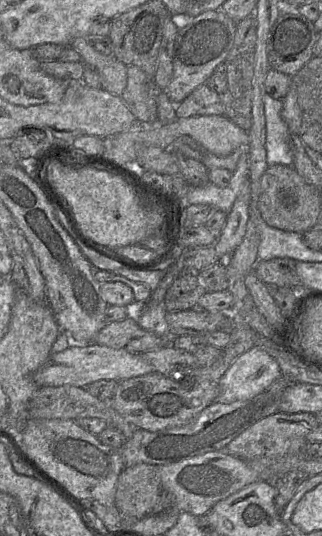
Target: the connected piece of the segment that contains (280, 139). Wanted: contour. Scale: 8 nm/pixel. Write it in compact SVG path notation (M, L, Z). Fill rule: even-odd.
M265 93L263 103L267 164L268 166L276 164L293 166L293 157L290 148L290 132L281 116L282 100L277 100L268 93Z

